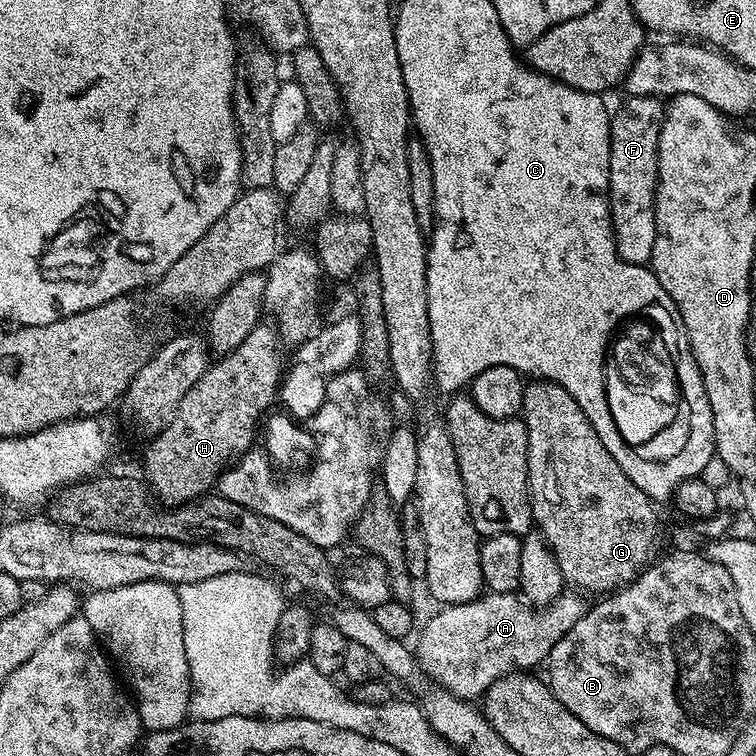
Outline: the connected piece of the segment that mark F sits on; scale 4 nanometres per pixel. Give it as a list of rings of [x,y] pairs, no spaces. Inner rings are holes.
[[[629,95],[626,99],[624,105],[621,106],[620,109],[617,110],[616,113],[611,113],[610,119],[612,125],[610,126],[610,178],[608,179],[608,205],[610,206],[610,210],[612,211],[612,229],[614,230],[614,234],[616,235],[616,253],[618,253],[621,258],[623,258],[626,262],[630,262],[631,264],[643,264],[647,265],[652,258],[652,251],[654,250],[654,238],[656,237],[656,175],[658,174],[658,134],[660,133],[660,124],[664,120],[664,110],[665,105],[661,103],[659,99],[655,96],[631,96]]]

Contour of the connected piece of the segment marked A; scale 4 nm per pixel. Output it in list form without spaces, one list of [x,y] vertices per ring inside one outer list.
[[[488,592],[465,604],[449,604],[441,607],[424,624],[420,632],[420,645],[415,645],[414,655],[419,663],[421,673],[428,676],[437,688],[444,688],[460,700],[476,702],[483,697],[488,688],[499,676],[506,676],[516,670],[532,670],[535,664],[543,665],[548,659],[548,651],[557,644],[574,626],[578,618],[586,611],[585,597],[580,594],[567,596],[561,594],[547,605],[546,610],[529,609],[511,592]]]

